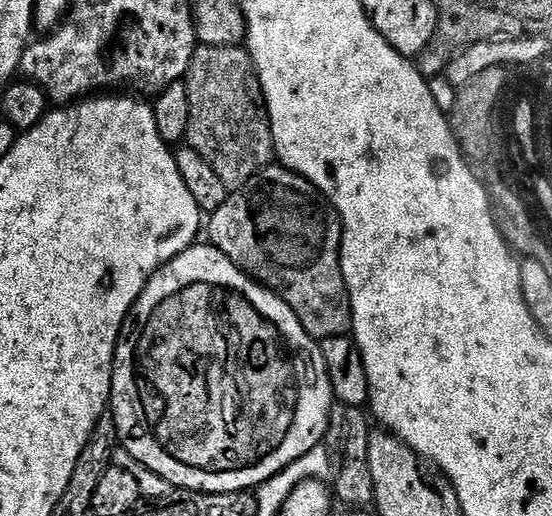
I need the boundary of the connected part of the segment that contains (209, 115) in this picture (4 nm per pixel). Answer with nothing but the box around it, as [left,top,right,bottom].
[184,45,276,188]

